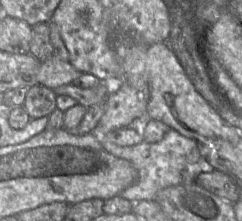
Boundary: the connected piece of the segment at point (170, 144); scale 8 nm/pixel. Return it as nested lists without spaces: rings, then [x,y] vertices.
[[[170,128],[163,139],[157,143],[142,141],[137,145],[119,146],[106,139],[96,136],[104,149],[112,155],[129,161],[137,171],[137,179],[120,193],[124,199],[135,203],[140,200],[155,200],[157,193],[170,186],[194,183],[197,175],[214,171],[213,166],[199,152],[194,139],[181,135]]]

